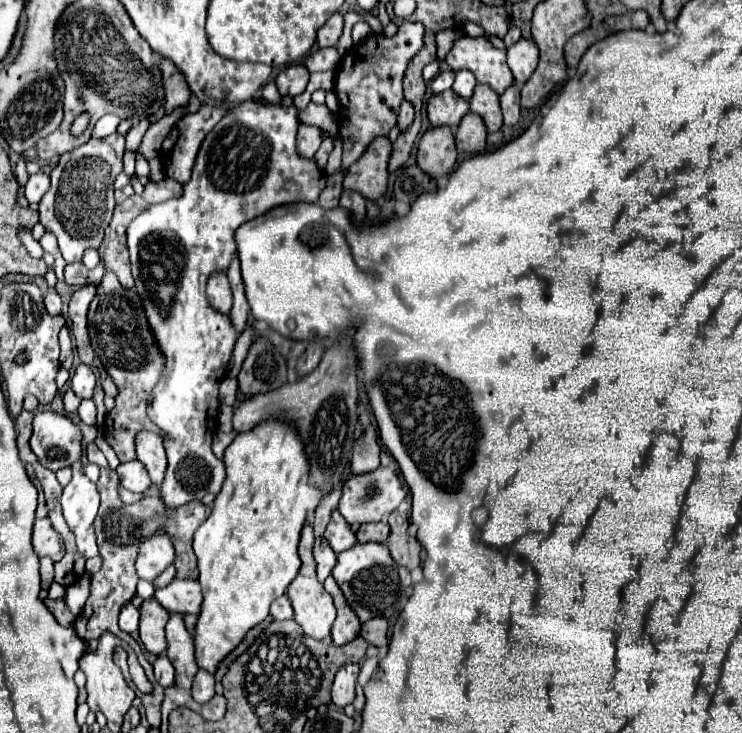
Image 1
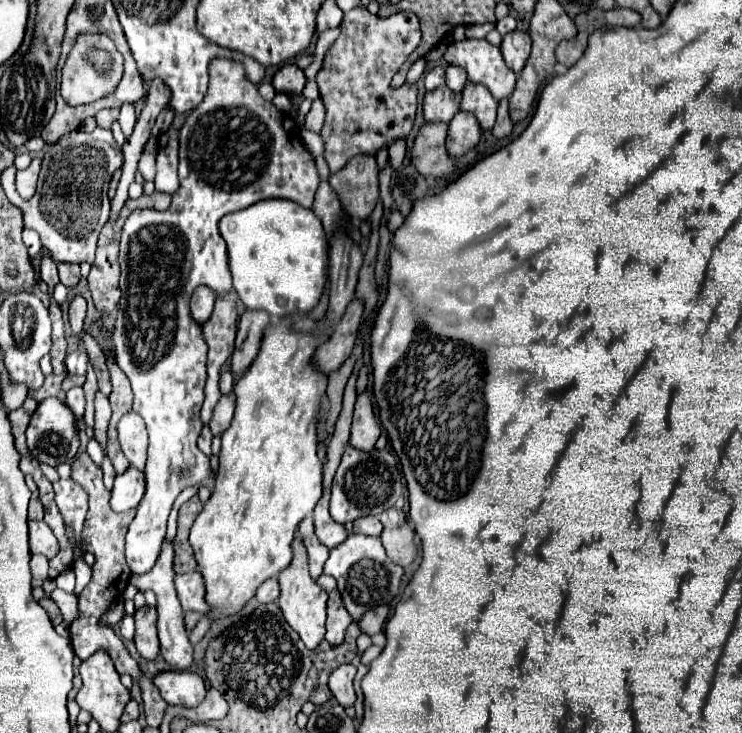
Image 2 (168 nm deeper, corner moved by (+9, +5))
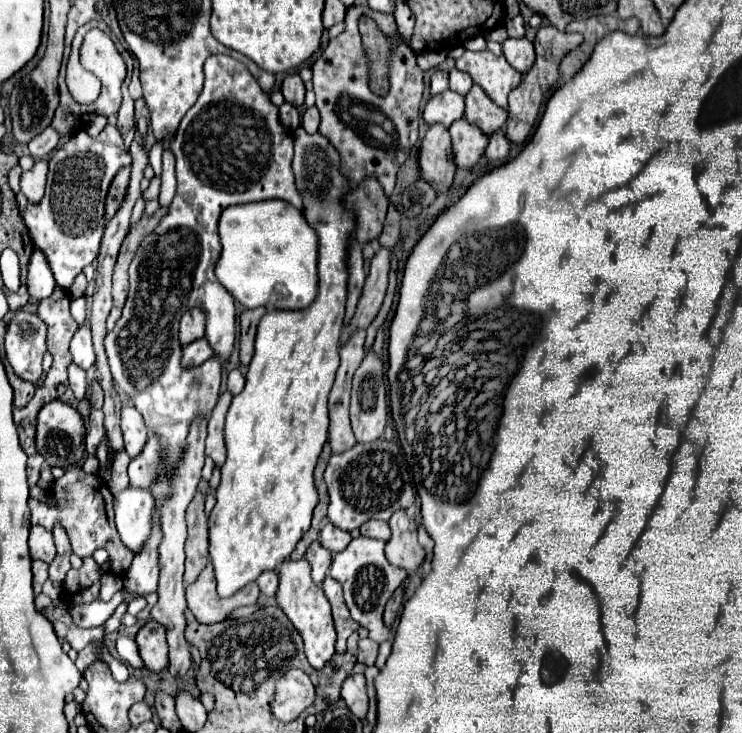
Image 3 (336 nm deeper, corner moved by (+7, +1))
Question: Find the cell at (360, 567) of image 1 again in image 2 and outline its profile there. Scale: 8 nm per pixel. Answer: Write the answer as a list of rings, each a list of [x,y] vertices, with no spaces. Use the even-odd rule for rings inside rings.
[[[352,533],[344,543],[330,549],[330,557],[324,565],[324,573],[336,579],[344,607],[348,609],[352,619],[358,621],[366,611],[376,609],[382,603],[394,601],[394,597],[398,595],[404,569],[386,557],[380,539]]]

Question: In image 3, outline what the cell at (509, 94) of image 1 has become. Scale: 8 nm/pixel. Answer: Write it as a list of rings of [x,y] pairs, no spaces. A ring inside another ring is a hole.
[[[498,129],[494,135],[490,135],[490,143],[486,147],[486,157],[492,161],[506,161],[510,151],[510,141],[506,139],[504,129]]]

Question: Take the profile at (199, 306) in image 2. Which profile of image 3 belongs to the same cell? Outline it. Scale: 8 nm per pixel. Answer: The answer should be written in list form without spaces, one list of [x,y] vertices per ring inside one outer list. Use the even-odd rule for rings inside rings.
[[[200,307],[190,309],[180,323],[180,343],[188,345],[206,333],[206,313]]]

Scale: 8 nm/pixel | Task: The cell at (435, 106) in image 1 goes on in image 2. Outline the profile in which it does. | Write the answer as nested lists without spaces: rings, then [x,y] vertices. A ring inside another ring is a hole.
[[[446,85],[424,95],[424,119],[448,123],[460,111],[460,93],[450,91]]]

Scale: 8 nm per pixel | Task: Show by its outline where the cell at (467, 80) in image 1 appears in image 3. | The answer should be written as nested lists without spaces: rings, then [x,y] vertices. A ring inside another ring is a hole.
[[[458,69],[450,71],[450,89],[452,91],[456,91],[460,95],[466,95],[470,87],[472,87],[472,79],[468,77],[468,73],[458,71]]]

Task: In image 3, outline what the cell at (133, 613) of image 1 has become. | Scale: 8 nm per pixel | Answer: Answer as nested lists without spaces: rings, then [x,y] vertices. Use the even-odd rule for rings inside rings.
[[[118,637],[116,641],[116,649],[118,649],[118,655],[124,663],[132,665],[132,667],[142,667],[142,659],[138,655],[138,645],[134,639],[130,637]]]

